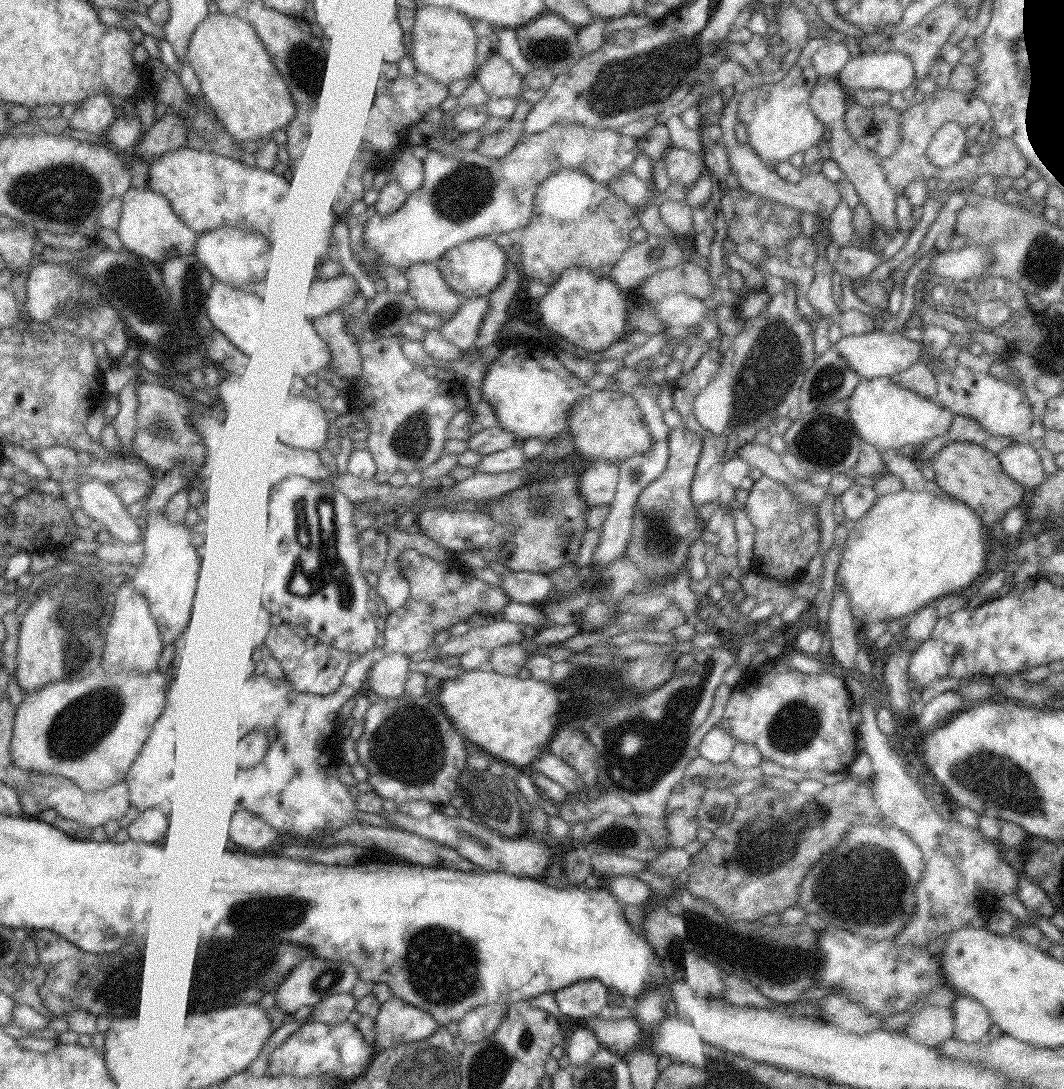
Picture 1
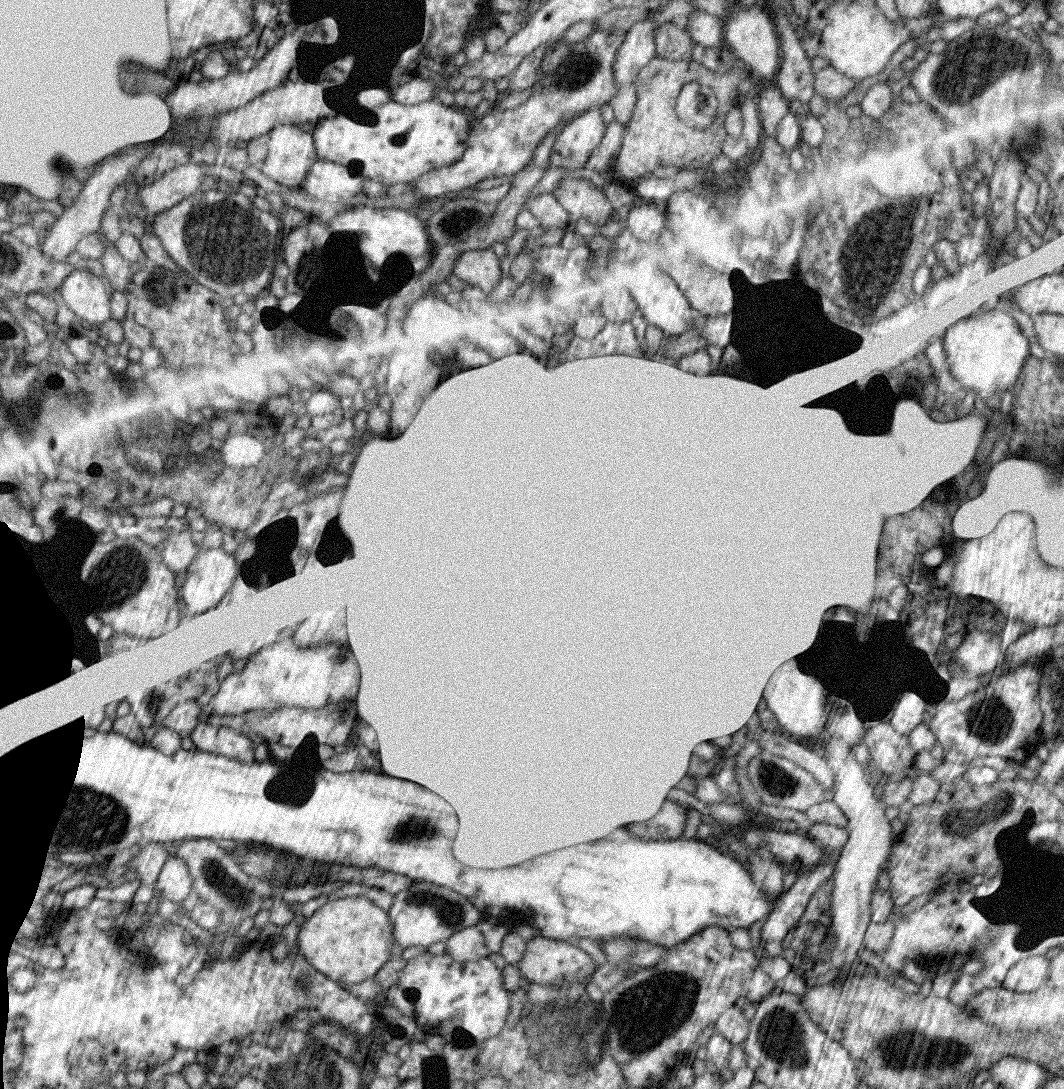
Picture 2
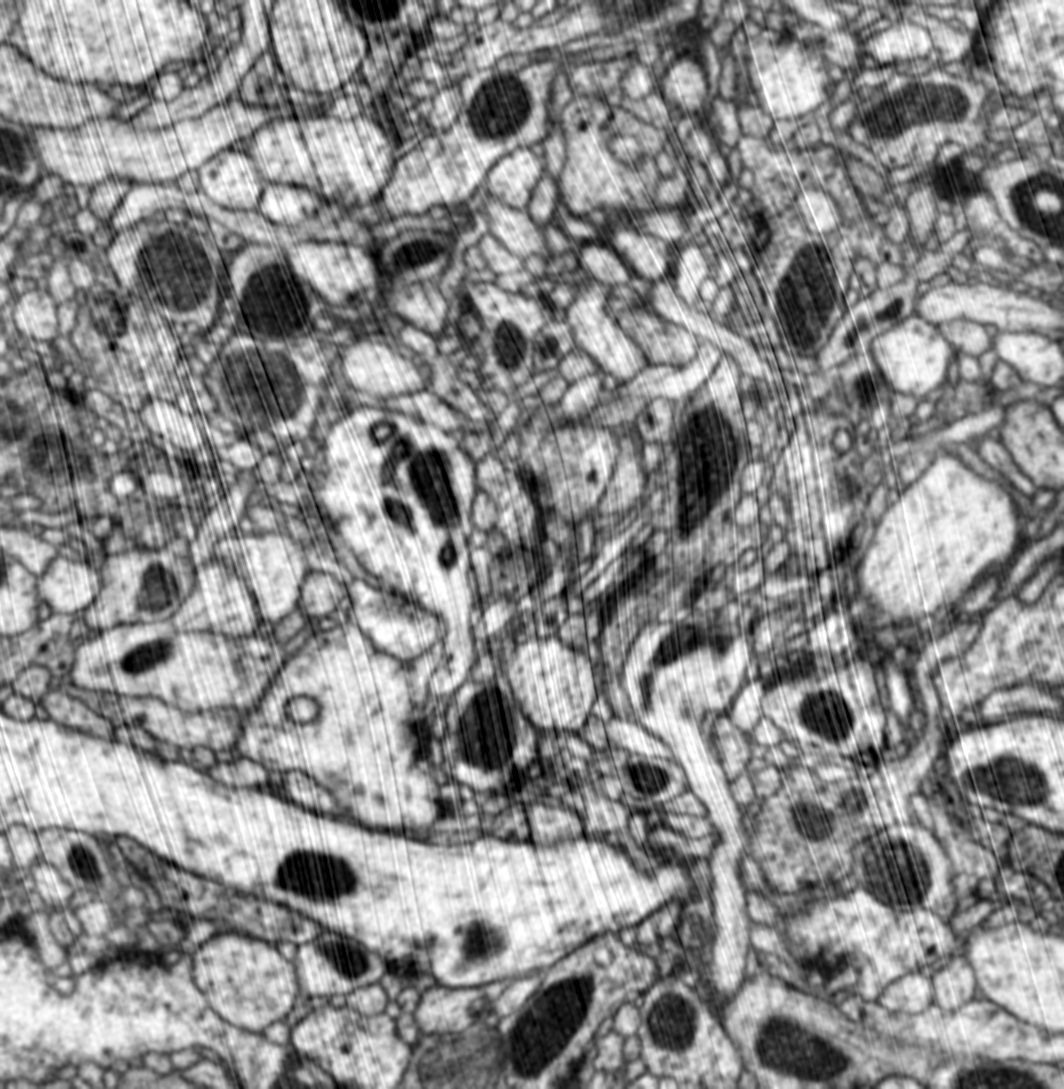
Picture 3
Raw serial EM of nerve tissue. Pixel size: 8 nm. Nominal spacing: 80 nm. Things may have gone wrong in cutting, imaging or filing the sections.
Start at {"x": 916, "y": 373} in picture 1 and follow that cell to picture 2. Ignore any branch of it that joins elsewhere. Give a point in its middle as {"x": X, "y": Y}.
{"x": 1060, "y": 336}

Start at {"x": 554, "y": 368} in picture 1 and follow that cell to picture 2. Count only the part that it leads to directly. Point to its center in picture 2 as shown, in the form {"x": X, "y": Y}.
{"x": 664, "y": 304}

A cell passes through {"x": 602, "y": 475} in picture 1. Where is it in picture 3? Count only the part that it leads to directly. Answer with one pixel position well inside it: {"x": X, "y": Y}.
{"x": 656, "y": 423}

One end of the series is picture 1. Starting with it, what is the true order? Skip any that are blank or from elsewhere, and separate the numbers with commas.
1, 3, 2

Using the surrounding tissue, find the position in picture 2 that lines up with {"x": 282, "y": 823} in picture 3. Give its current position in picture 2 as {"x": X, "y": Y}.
{"x": 382, "y": 792}

